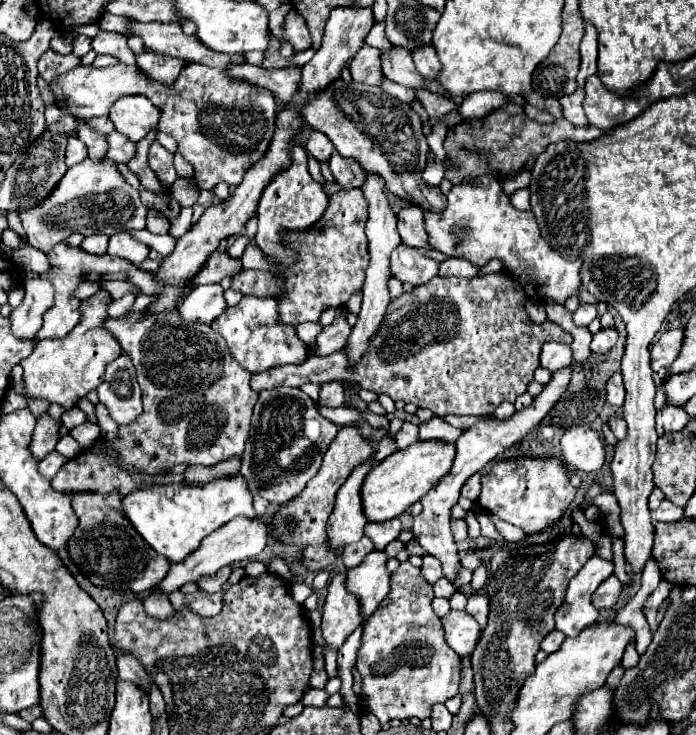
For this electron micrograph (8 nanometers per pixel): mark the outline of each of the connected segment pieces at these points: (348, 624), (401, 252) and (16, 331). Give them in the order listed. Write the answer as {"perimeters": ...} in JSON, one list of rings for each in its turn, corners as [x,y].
{"perimeters":[[[[344,574],[332,578],[328,594],[322,606],[322,638],[326,646],[334,652],[344,644],[344,640],[360,624],[360,608],[356,608],[356,596],[346,592]]],[[[400,244],[390,256],[392,276],[396,276],[400,282],[410,282],[414,286],[422,286],[432,280],[438,274],[438,266],[440,262],[418,254],[406,244]]],[[[19,266],[24,272],[26,296],[18,308],[10,314],[10,332],[22,340],[36,340],[36,332],[42,328],[42,314],[52,306],[52,286],[40,280],[29,267]]]]}

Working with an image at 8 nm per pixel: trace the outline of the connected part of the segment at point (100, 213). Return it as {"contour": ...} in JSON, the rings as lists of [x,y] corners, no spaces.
{"contour":[[[88,158],[68,168],[62,180],[40,204],[18,212],[28,242],[42,252],[52,250],[52,246],[76,232],[84,236],[94,234],[94,226],[98,230],[116,228],[120,232],[140,230],[146,226],[146,214],[148,208],[140,202],[138,190],[126,184],[126,180],[114,168],[112,160],[104,160],[104,164],[92,164],[92,160]]]}

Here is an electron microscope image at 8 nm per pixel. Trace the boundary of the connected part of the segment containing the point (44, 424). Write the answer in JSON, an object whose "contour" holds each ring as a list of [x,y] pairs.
{"contour":[[[44,414],[36,422],[30,452],[36,460],[42,460],[46,454],[50,454],[54,450],[56,442],[58,442],[58,422],[54,422],[48,414]]]}

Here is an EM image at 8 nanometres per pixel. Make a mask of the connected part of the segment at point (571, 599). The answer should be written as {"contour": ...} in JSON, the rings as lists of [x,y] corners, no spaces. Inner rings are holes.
{"contour":[[[592,556],[592,560],[584,564],[574,580],[570,580],[564,604],[556,612],[556,628],[564,632],[564,636],[578,636],[580,630],[596,622],[598,610],[590,604],[590,596],[600,586],[600,582],[604,582],[612,574],[614,566],[610,560]]]}

